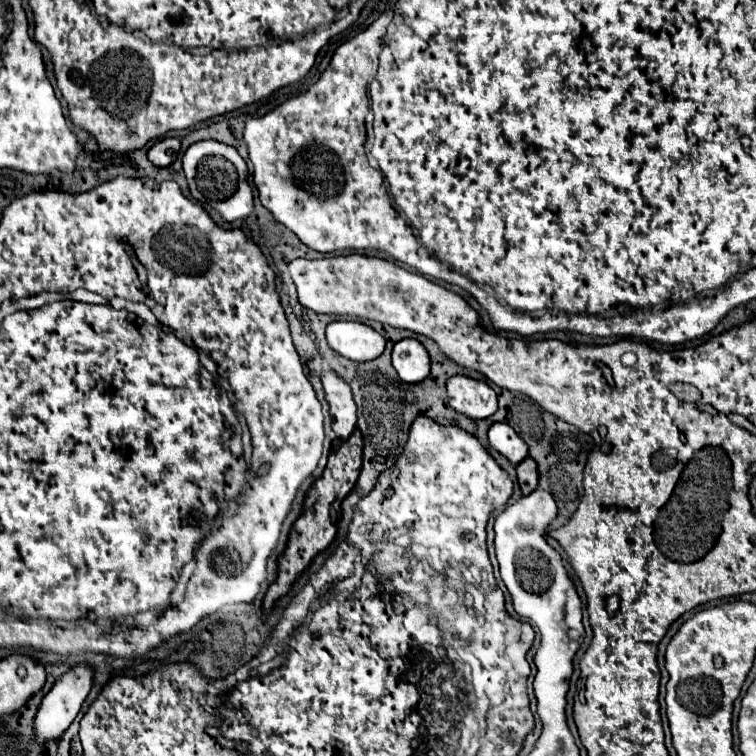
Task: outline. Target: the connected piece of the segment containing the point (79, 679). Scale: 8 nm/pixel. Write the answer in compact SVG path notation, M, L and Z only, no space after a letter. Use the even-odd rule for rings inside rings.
M86 662L74 664L66 674L56 678L36 714L34 730L38 732L38 740L52 740L72 724L92 688L92 678L94 670Z

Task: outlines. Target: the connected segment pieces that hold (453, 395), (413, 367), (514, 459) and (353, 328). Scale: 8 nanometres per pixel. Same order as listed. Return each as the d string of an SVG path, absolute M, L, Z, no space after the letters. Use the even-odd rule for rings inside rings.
M456 374L448 380L448 398L456 412L462 412L472 420L488 418L498 408L496 392L486 382L464 374Z
M404 338L394 344L392 366L402 382L416 384L430 374L430 356L416 338Z
M506 422L492 424L488 430L488 440L490 446L496 448L502 456L506 456L512 464L520 464L528 456L526 442Z
M334 320L326 328L328 344L342 356L350 360L374 360L384 352L386 340L374 328L352 322L352 320Z

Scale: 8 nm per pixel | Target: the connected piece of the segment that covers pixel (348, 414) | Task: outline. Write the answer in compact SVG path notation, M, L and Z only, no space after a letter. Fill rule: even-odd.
M334 370L322 372L322 386L330 404L332 430L338 438L348 438L356 428L356 402L352 400L350 386Z

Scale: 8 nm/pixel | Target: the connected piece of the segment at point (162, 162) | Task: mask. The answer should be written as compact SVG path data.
M164 138L160 142L156 142L150 150L148 150L148 160L154 166L170 166L176 160L176 154L180 150L180 140L178 138Z

